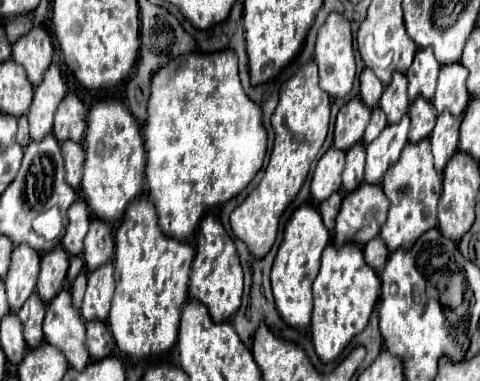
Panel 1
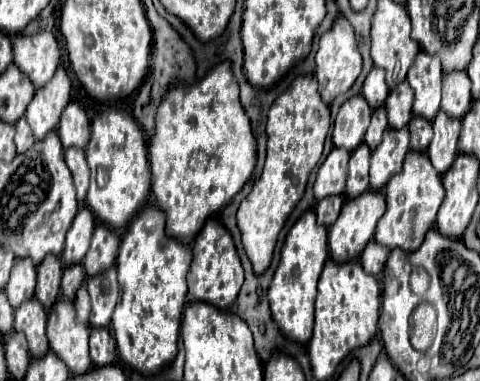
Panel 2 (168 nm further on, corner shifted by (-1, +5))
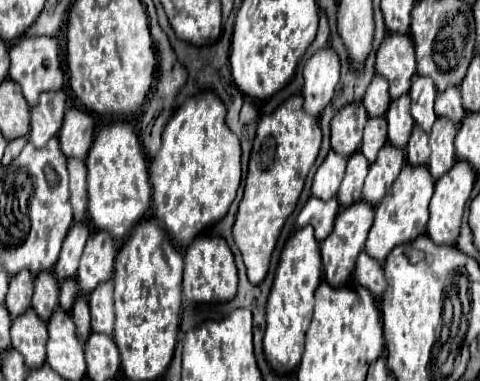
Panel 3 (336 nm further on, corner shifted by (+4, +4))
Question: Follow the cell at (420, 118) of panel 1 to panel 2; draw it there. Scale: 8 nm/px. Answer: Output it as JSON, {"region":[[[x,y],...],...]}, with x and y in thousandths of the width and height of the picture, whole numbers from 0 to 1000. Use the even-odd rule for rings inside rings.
{"region":[[[867,304],[867,310],[854,315],[850,341],[854,341],[854,394],[888,399],[888,388],[896,378],[896,362],[900,362],[896,320],[879,304]]]}

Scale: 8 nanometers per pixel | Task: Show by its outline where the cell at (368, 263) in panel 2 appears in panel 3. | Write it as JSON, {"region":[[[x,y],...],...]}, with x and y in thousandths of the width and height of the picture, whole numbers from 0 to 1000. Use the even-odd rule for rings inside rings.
{"region":[[[752,659],[744,696],[740,696],[740,717],[735,732],[752,748],[760,748],[777,780],[794,780],[802,764],[802,722],[798,722],[798,696],[769,675],[760,659]]]}

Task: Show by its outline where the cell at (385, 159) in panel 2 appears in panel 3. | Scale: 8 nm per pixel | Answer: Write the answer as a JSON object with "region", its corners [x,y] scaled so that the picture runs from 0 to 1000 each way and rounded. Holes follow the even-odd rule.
{"region":[[[802,375],[785,402],[781,428],[769,438],[769,459],[756,486],[756,522],[785,538],[810,507],[840,428],[844,428],[840,391]]]}

